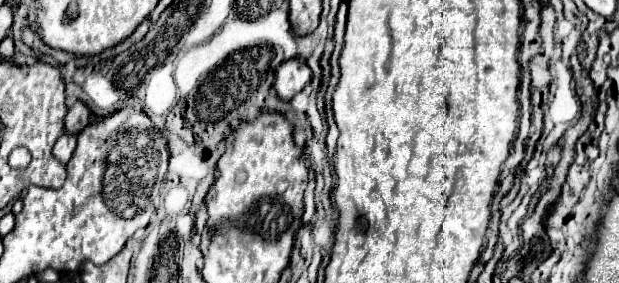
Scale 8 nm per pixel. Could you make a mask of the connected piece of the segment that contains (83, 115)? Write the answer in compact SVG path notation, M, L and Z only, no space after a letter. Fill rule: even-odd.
M78 100L66 114L66 132L68 134L80 134L80 130L88 124L90 124L90 110L86 108L84 102Z

